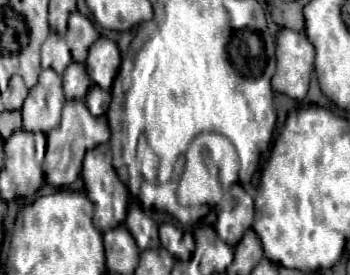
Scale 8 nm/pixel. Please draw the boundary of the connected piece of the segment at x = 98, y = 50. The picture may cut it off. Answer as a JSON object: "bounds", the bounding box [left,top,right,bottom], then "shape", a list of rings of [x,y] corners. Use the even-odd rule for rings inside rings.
{"bounds":[86,38,120,90],"shape":[[[98,38],[90,46],[90,54],[86,60],[86,70],[92,82],[104,90],[110,90],[118,68],[120,68],[120,50],[116,42],[108,38]]]}

